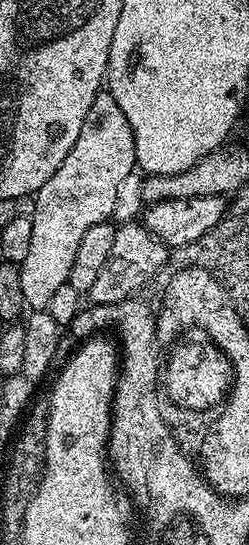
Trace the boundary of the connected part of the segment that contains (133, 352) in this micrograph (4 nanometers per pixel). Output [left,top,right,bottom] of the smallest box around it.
[56,297,159,431]

